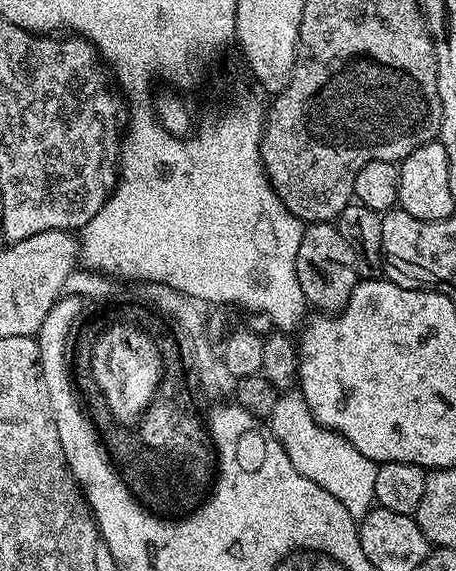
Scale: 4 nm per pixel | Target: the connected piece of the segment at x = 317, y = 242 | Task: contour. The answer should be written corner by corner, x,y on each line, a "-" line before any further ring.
332,222
306,226
303,241
299,241
299,257
295,257
295,265
299,289
303,289
306,304
321,313
341,312
359,282
355,253
351,245
347,245
347,237
343,237

